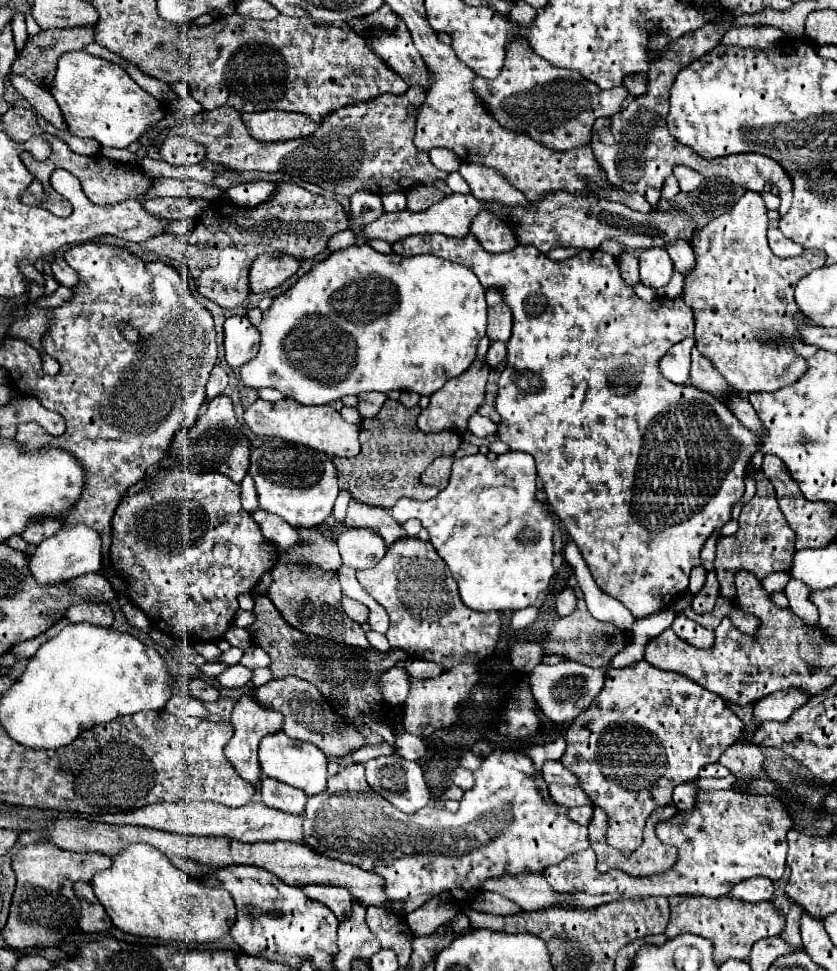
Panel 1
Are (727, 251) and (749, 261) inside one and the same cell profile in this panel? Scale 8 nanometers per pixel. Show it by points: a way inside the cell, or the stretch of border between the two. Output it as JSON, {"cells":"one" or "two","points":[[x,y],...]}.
{"cells":"one","points":[[738,257]]}

